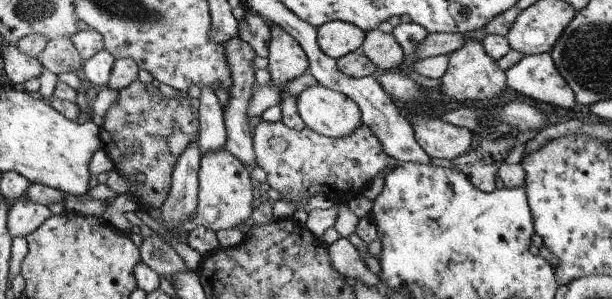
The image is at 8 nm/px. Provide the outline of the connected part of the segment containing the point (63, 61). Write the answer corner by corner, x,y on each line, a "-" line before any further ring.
62,36
46,41
45,47
36,58
42,68
53,75
69,71
79,73
83,62
69,38

